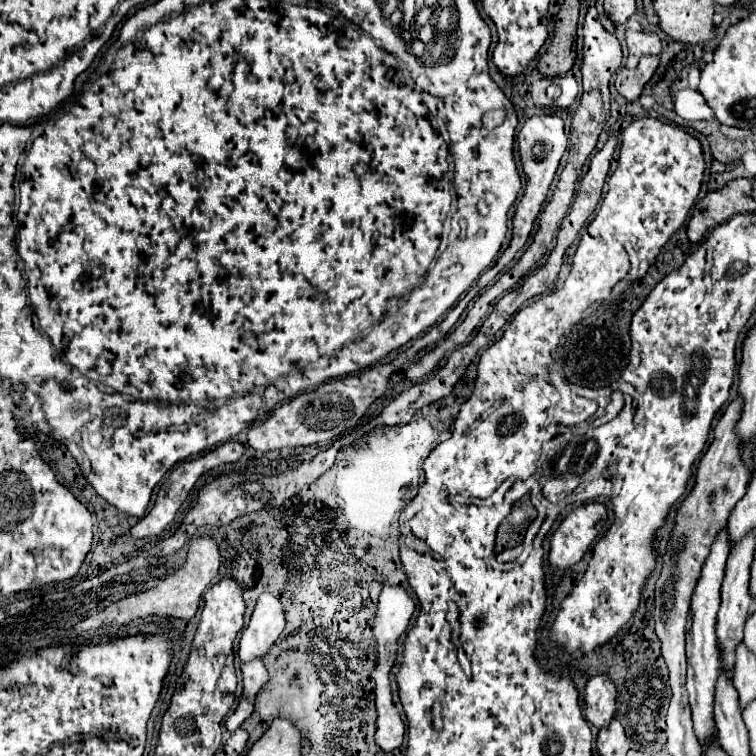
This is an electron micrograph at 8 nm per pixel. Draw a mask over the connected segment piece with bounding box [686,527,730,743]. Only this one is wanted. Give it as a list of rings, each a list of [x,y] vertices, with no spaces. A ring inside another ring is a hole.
[[[724,527],[712,547],[710,547],[710,555],[704,561],[704,567],[700,571],[700,579],[694,587],[694,595],[692,595],[692,605],[690,605],[690,615],[688,615],[688,623],[686,623],[686,657],[688,657],[688,693],[690,693],[690,707],[692,707],[692,721],[694,721],[694,729],[696,729],[696,737],[700,743],[704,743],[712,733],[716,733],[716,725],[714,725],[714,687],[716,687],[716,679],[718,679],[718,669],[720,669],[720,661],[718,661],[718,643],[716,643],[716,613],[720,607],[720,583],[724,579],[724,567],[726,567],[726,559],[730,553],[730,535],[728,529]]]

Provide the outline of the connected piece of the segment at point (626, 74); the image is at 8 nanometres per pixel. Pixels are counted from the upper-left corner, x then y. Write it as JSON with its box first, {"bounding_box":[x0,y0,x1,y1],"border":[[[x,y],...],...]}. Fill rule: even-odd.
{"bounding_box":[614,55,658,101],"border":[[[644,55],[638,63],[636,69],[626,69],[622,67],[616,75],[616,81],[614,81],[614,87],[616,91],[626,97],[628,101],[636,101],[644,89],[644,85],[650,81],[650,77],[654,75],[658,67],[658,57],[654,55]]]}

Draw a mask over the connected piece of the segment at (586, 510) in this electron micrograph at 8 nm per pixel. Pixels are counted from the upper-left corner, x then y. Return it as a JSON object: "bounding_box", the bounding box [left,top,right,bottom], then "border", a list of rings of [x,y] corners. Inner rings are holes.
{"bounding_box":[550,503,608,569],"border":[[[602,503],[578,505],[556,529],[550,543],[550,565],[568,569],[576,565],[600,533],[602,517],[608,515]]]}

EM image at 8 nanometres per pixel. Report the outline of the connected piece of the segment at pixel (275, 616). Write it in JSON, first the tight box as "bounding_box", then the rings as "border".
{"bounding_box":[238,591,286,663],"border":[[[264,591],[258,597],[248,627],[242,631],[238,643],[238,657],[244,663],[262,657],[272,647],[272,643],[280,637],[284,625],[286,625],[286,613],[282,603],[270,591]]]}

